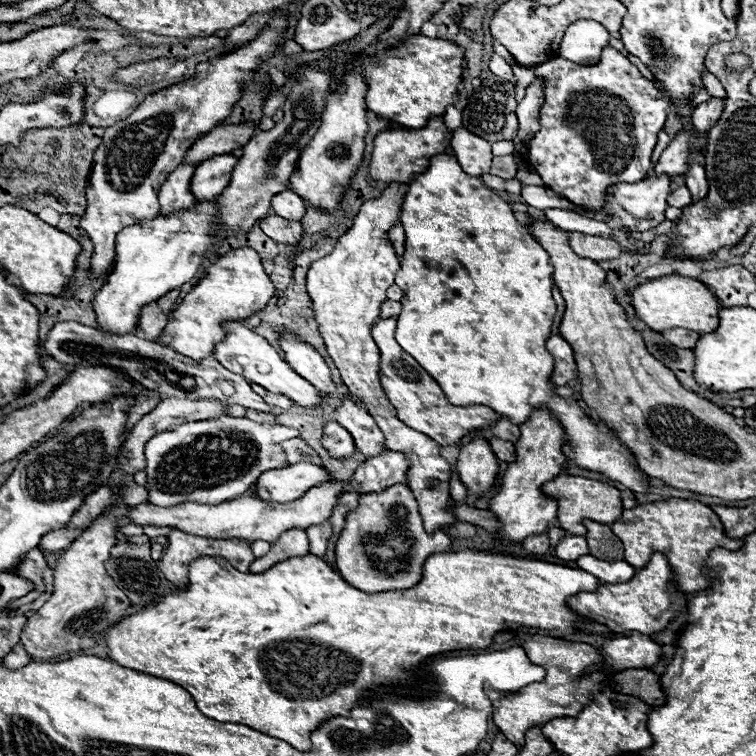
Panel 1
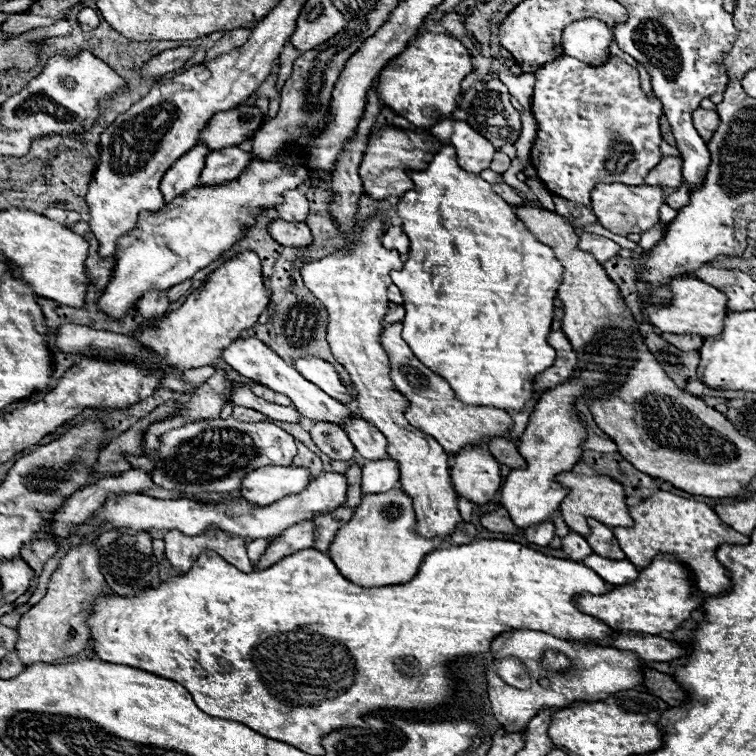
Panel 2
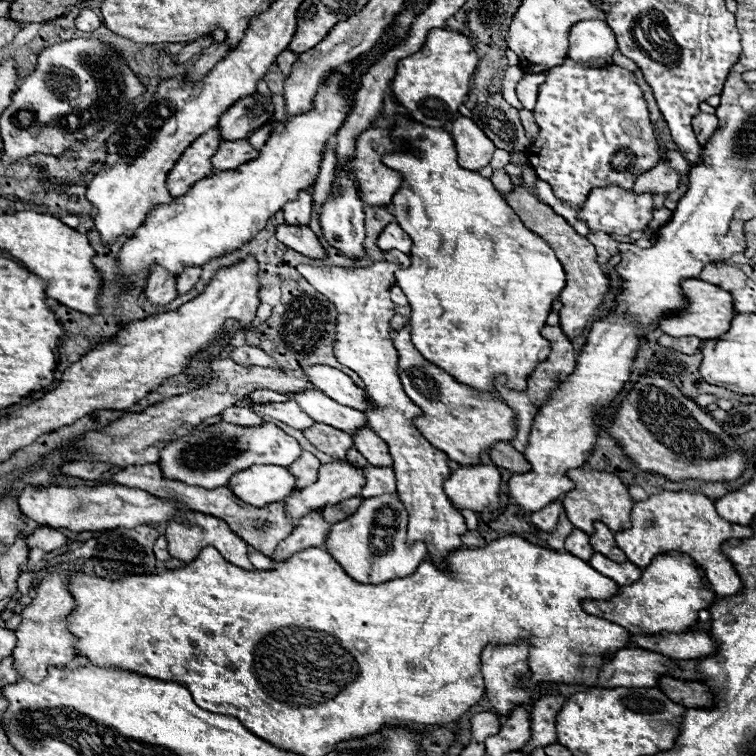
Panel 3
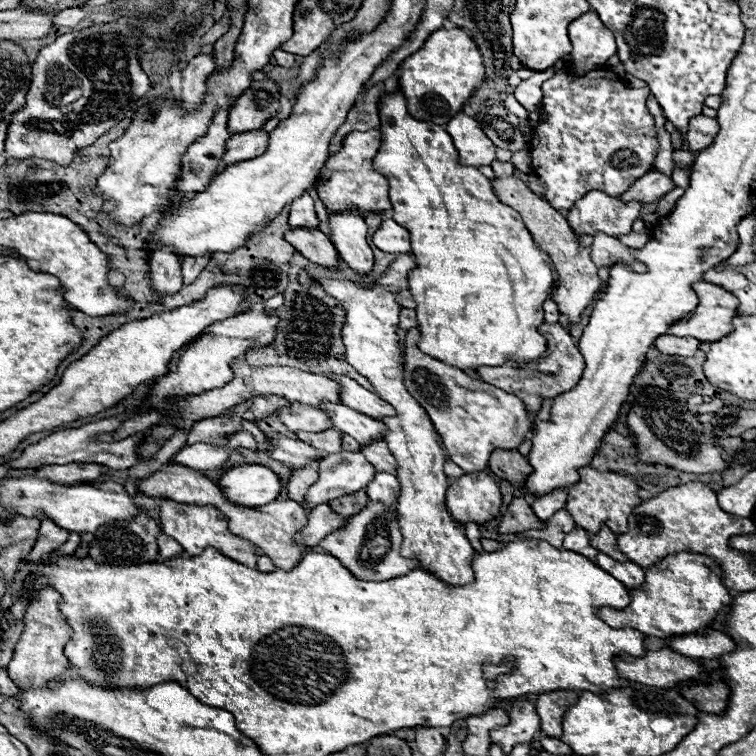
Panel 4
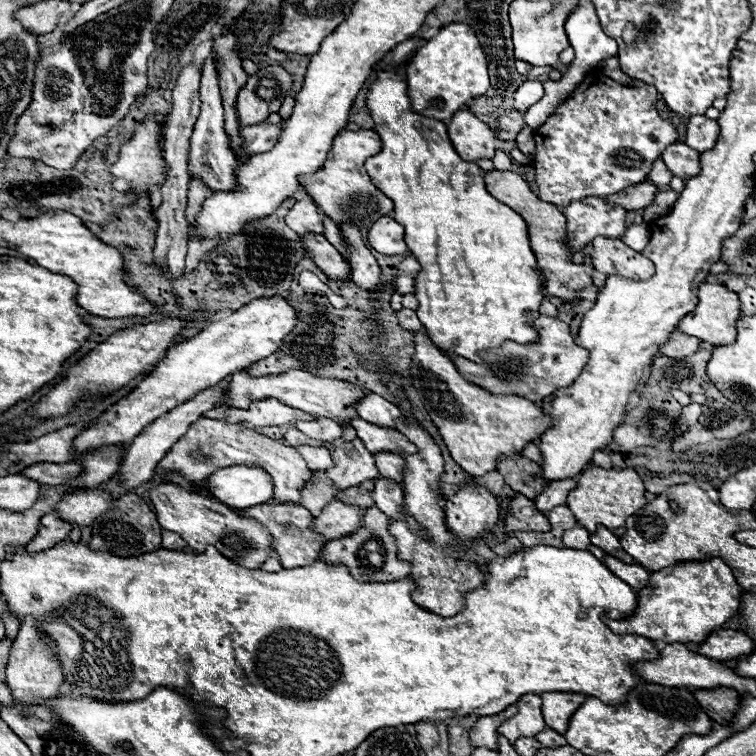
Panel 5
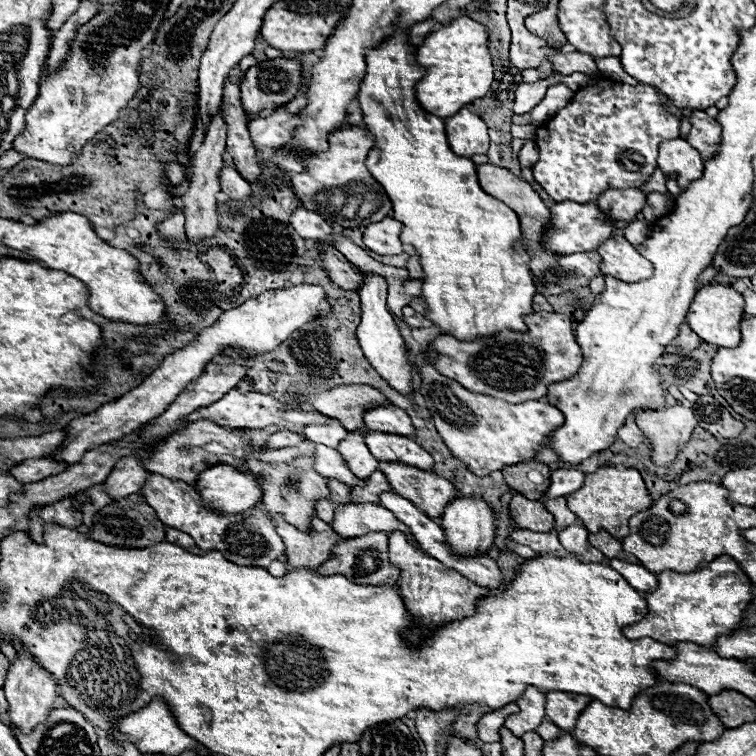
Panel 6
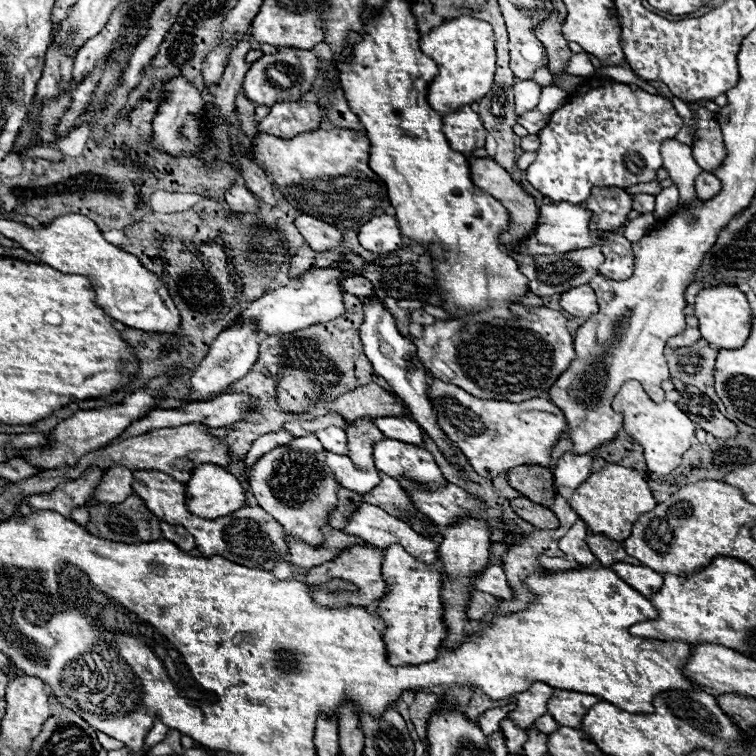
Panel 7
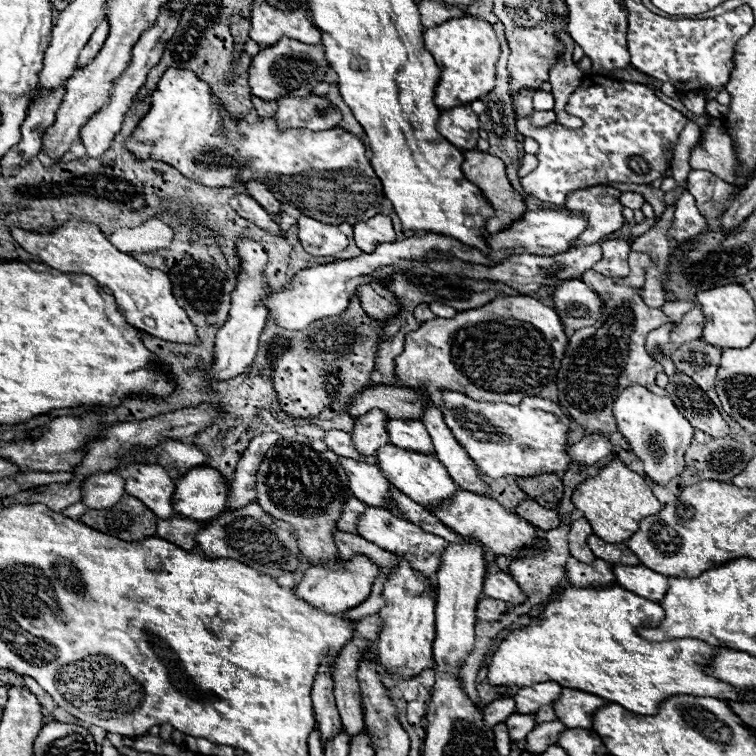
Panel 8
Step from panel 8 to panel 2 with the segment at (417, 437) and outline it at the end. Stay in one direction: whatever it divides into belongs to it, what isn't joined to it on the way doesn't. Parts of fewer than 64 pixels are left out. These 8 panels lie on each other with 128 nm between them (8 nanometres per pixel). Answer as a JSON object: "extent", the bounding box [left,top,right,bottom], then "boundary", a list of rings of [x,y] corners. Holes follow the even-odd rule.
{"extent":[294,356,352,404],"boundary":[[[304,356],[294,360],[294,368],[312,384],[316,384],[318,388],[322,388],[328,396],[336,398],[342,404],[350,404],[352,398],[346,390],[346,386],[342,386],[340,376],[336,374],[336,370],[332,368],[330,362],[320,360],[316,356]]]}

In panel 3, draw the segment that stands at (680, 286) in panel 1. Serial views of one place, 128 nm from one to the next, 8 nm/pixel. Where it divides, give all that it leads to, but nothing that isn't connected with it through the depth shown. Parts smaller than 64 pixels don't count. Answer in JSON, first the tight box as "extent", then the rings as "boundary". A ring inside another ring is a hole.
{"extent":[658,278,734,340],"boundary":[[[688,278],[682,280],[682,292],[686,292],[688,306],[682,312],[676,312],[672,316],[666,316],[664,320],[658,322],[658,328],[674,338],[684,338],[684,336],[698,336],[700,340],[710,340],[714,336],[722,336],[722,332],[728,332],[730,320],[734,318],[734,308],[732,308],[732,296],[730,292],[708,284],[698,278]]]}

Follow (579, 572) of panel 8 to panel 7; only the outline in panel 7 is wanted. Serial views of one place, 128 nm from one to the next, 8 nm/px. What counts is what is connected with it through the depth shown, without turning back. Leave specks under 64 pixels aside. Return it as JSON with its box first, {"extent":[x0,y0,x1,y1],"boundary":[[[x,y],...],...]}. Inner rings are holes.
{"extent":[538,556,584,570],"boundary":[[[538,556],[538,564],[542,564],[546,570],[570,570],[570,568],[584,568],[582,564],[566,558],[552,558],[552,556]]]}

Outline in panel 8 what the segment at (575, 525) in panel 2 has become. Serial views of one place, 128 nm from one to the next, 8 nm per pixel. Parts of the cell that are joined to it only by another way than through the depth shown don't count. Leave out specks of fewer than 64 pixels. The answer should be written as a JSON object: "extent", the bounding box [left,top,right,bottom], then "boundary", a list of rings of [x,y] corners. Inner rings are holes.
{"extent":[572,460,662,542],"boundary":[[[612,460],[594,478],[578,484],[572,494],[572,502],[578,510],[584,512],[584,518],[590,522],[594,534],[598,534],[604,542],[628,540],[638,530],[638,522],[642,518],[662,510],[662,504],[652,494],[648,480],[628,470],[620,460]]]}

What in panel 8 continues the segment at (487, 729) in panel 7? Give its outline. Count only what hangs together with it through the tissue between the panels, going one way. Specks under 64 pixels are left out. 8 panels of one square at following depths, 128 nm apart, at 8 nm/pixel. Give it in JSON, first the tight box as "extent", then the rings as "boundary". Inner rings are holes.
{"extent":[482,698,516,728],"boundary":[[[500,698],[500,700],[494,700],[492,704],[488,704],[484,710],[482,710],[482,716],[484,716],[484,724],[488,728],[494,728],[496,724],[504,722],[510,714],[514,714],[516,710],[516,704],[512,698]]]}

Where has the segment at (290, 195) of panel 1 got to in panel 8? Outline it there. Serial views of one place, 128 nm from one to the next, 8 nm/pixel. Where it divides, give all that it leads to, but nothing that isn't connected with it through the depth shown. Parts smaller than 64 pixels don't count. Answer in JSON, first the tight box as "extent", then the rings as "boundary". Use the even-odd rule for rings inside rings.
{"extent":[298,216,348,256],"boundary":[[[306,216],[298,218],[298,238],[312,256],[336,256],[348,246],[348,238],[336,226]]]}

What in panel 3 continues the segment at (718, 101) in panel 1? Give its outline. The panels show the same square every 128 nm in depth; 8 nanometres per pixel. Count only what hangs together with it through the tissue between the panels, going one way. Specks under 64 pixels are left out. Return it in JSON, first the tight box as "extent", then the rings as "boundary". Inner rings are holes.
{"extent":[692,112,718,146],"boundary":[[[700,112],[700,114],[696,114],[694,120],[692,120],[692,128],[694,128],[694,132],[696,132],[698,142],[704,146],[704,144],[710,140],[710,136],[716,132],[716,128],[718,128],[718,118],[716,118],[714,114],[704,114],[704,112]]]}

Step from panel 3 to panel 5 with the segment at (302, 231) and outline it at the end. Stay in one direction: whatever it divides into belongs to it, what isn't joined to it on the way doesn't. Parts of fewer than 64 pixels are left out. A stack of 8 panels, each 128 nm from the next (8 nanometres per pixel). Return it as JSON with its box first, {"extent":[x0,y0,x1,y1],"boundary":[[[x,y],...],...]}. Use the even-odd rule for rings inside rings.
{"extent":[300,234,350,280],"boundary":[[[304,234],[300,236],[300,242],[326,276],[330,276],[332,280],[350,278],[350,264],[322,234]]]}

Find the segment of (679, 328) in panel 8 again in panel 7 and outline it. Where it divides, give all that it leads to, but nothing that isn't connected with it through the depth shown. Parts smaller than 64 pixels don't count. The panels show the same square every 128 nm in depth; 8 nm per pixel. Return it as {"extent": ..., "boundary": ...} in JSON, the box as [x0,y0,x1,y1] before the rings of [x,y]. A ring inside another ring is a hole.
{"extent":[668,316,700,348],"boundary":[[[686,316],[686,330],[674,338],[668,340],[670,348],[684,348],[684,346],[692,346],[700,340],[700,330],[698,330],[698,320],[694,320],[694,316]]]}

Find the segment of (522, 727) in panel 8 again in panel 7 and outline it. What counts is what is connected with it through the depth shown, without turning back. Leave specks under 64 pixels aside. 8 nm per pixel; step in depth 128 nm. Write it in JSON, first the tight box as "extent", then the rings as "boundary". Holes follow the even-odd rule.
{"extent":[502,720,528,754],"boundary":[[[502,720],[502,734],[506,738],[506,748],[510,754],[520,754],[522,752],[522,746],[524,742],[528,740],[528,734],[526,730],[518,728],[512,720]]]}

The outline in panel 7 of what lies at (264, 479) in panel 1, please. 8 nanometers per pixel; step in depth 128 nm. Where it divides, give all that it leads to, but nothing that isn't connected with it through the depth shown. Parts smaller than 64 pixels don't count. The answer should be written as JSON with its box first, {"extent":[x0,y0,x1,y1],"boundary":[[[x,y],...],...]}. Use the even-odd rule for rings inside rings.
{"extent":[186,464,246,518],"boundary":[[[202,464],[186,484],[188,510],[200,518],[222,518],[244,508],[246,488],[222,466]]]}

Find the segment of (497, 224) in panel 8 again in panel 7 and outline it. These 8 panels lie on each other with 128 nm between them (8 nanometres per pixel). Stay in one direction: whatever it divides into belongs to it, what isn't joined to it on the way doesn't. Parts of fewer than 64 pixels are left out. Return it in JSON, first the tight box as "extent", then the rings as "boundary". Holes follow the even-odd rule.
{"extent":[470,158,540,250],"boundary":[[[470,158],[470,174],[472,174],[472,182],[478,188],[482,188],[484,192],[488,192],[490,196],[494,196],[496,200],[500,200],[506,206],[506,210],[510,214],[510,228],[506,230],[506,234],[500,234],[500,242],[504,246],[508,246],[510,250],[516,248],[522,240],[526,240],[526,236],[530,236],[530,232],[538,224],[540,212],[538,212],[534,196],[530,196],[520,184],[516,184],[512,180],[512,176],[500,164],[496,164],[490,158]]]}

